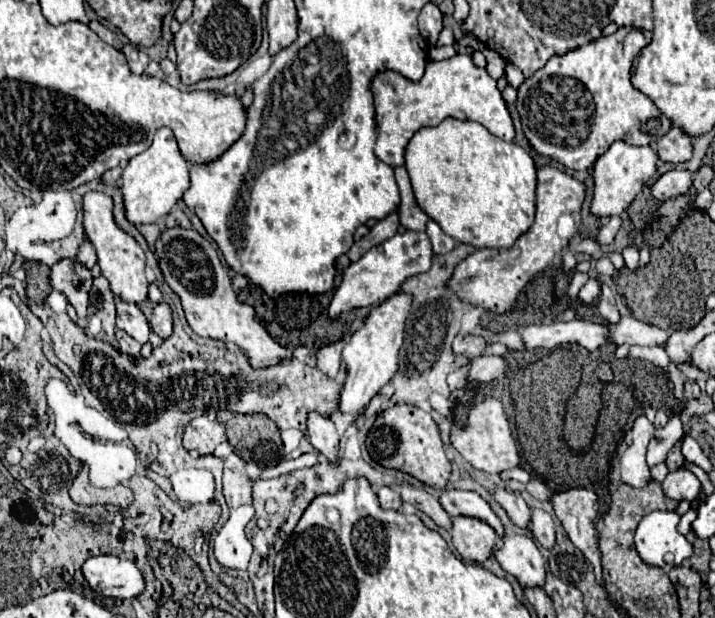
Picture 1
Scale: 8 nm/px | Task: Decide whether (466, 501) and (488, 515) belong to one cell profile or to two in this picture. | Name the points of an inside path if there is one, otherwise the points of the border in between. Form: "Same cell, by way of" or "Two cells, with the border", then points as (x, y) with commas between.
Same cell, by way of (476, 506)

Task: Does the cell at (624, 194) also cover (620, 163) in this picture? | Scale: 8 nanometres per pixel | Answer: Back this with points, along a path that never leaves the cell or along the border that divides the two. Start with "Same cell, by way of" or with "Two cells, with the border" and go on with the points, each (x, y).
Same cell, by way of (623, 179)

